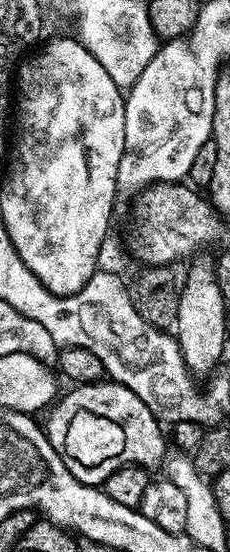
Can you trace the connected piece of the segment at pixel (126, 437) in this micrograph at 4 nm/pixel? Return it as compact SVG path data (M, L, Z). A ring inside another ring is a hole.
M109 379L90 384L75 384L72 389L74 390L71 393L63 392L60 399L53 402L52 408L45 414L47 417L46 421L44 420L44 428L46 438L52 443L56 455L60 455L66 470L76 479L80 479L80 483L101 486L108 479L108 475L112 475L112 471L122 465L151 467L150 465L163 464L167 456L163 426L131 389Z

